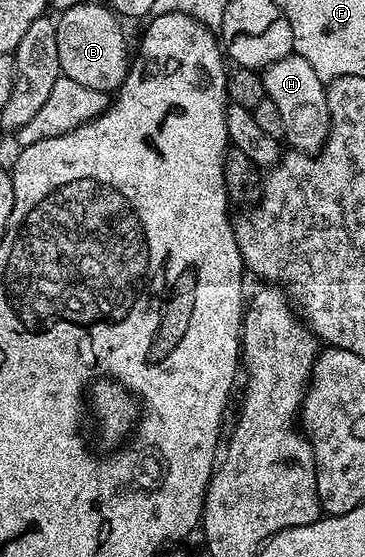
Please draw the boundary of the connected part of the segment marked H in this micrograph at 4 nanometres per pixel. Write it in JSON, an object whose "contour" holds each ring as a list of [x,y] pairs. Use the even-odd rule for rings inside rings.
{"contour":[[[294,52],[285,55],[281,60],[269,64],[262,71],[266,98],[277,104],[281,111],[281,120],[285,120],[285,139],[292,151],[300,154],[318,154],[327,142],[327,134],[331,131],[331,117],[327,103],[327,87],[309,60],[305,60]]]}

